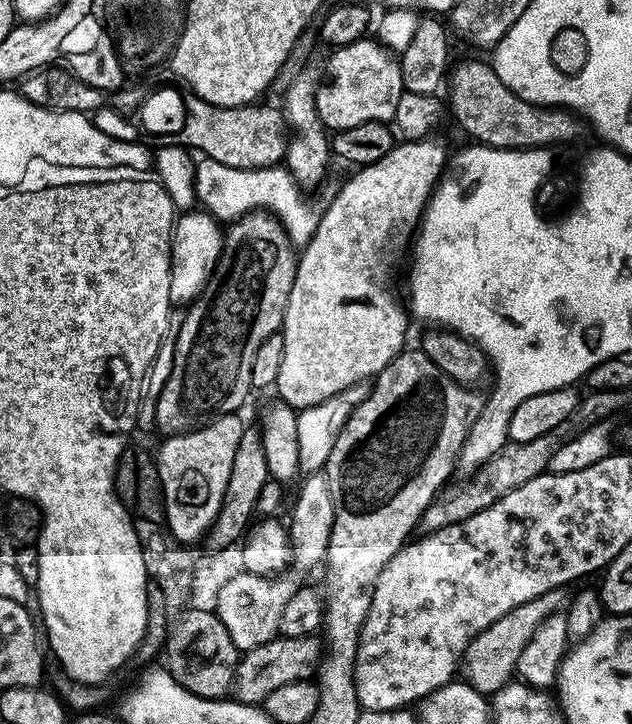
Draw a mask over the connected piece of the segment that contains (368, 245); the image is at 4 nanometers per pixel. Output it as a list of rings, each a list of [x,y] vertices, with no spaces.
[[[425,138],[422,140],[404,140],[403,142],[393,143],[390,154],[385,154],[383,158],[378,158],[378,162],[357,167],[356,172],[340,189],[336,192],[336,197],[328,204],[328,209],[320,212],[320,221],[310,238],[310,242],[299,253],[296,261],[296,277],[294,286],[290,290],[290,298],[286,302],[286,314],[282,331],[284,333],[284,349],[282,350],[282,367],[278,370],[278,378],[274,385],[274,392],[279,399],[283,400],[292,408],[297,410],[318,406],[326,402],[326,398],[334,398],[334,394],[344,392],[347,388],[355,388],[363,385],[363,380],[371,381],[380,375],[384,369],[393,360],[394,357],[405,351],[406,344],[404,339],[408,336],[409,313],[405,305],[396,301],[396,296],[390,289],[384,285],[384,279],[388,276],[388,255],[396,252],[404,244],[404,239],[413,235],[414,229],[420,223],[420,217],[424,215],[424,210],[428,206],[428,199],[432,197],[432,189],[440,183],[440,177],[443,176],[445,167],[450,159],[450,152],[444,149],[444,144],[437,138]]]

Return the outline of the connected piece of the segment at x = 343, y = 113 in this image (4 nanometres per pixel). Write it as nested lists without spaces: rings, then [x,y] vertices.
[[[365,38],[337,48],[331,54],[328,65],[323,65],[316,95],[318,114],[325,129],[362,126],[362,122],[371,120],[391,121],[398,110],[398,98],[405,92],[397,53],[388,51],[375,38]]]

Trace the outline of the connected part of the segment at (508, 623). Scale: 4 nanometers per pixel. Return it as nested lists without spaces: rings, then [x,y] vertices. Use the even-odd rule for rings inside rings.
[[[555,588],[542,594],[536,600],[531,600],[510,610],[510,614],[506,614],[498,622],[494,622],[485,632],[471,641],[466,659],[462,664],[462,672],[468,675],[465,676],[468,685],[479,692],[494,694],[513,683],[522,652],[532,641],[534,634],[544,625],[548,617],[563,613],[568,608],[570,596],[567,596],[566,593],[564,588]]]

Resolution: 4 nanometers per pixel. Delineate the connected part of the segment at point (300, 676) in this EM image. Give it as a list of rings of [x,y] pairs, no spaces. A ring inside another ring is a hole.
[[[280,636],[269,644],[243,653],[240,667],[236,671],[234,681],[234,696],[242,704],[263,705],[264,699],[274,690],[282,686],[290,686],[290,682],[312,680],[317,675],[322,664],[322,644],[316,636],[306,638],[290,638]],[[321,652],[321,656],[320,656]]]

